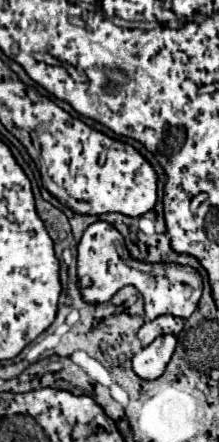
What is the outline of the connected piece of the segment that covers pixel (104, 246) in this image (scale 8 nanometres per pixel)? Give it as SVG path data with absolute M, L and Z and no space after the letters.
M94 222L86 228L78 244L78 290L82 294L82 300L88 304L102 304L102 302L108 302L122 286L132 285L140 290L146 302L148 320L154 320L162 314L188 318L196 310L200 294L202 294L200 278L196 278L198 284L186 284L184 266L148 264L148 262L138 262L130 258L120 232L112 228L114 226L108 222Z

